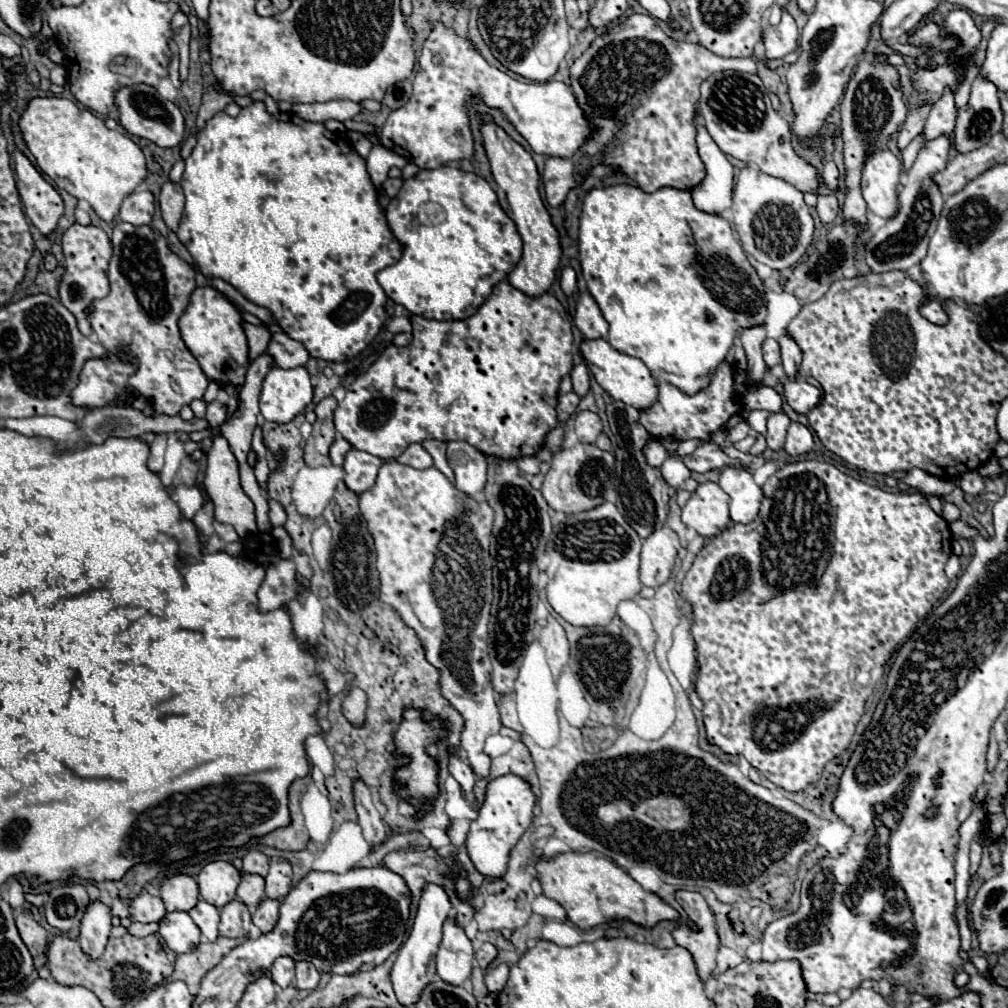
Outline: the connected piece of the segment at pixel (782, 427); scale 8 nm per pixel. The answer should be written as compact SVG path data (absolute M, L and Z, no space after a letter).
M772 413L768 419L768 433L766 433L766 443L772 451L780 451L784 447L786 431L788 431L790 419L784 413Z

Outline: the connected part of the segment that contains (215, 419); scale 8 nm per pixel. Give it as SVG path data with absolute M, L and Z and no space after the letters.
M212 401L212 403L208 405L206 419L208 419L208 423L212 425L214 433L218 435L218 431L216 431L216 423L222 423L222 421L226 419L226 405L222 405L220 401Z

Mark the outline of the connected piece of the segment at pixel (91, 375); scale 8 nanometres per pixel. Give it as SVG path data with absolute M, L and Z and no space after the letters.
M114 355L108 359L88 359L84 371L80 373L80 383L72 391L72 401L86 407L104 407L120 403L116 395L126 389L128 377L136 371L136 365L122 363Z

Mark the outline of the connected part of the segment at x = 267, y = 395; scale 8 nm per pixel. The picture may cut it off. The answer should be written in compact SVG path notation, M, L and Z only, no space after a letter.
M272 367L262 381L262 417L272 423L290 423L312 403L312 393L304 367Z

